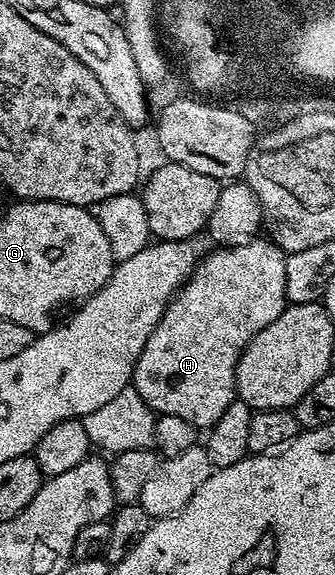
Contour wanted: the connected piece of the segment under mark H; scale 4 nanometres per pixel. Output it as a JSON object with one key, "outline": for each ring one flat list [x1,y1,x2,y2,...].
{"outline":[[253,238,244,244,220,246,212,251,197,263,192,277,172,297,158,326,154,326,154,334,146,338,146,346,142,346,131,382,154,413,183,418,197,430,211,428,218,418,222,418,226,406,237,399,236,367,240,355,254,334,258,334,258,330,266,330,266,326,270,326,270,322,274,322,274,318,278,318,288,304,286,254,277,244,267,238]]}

